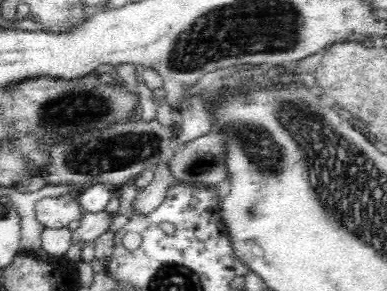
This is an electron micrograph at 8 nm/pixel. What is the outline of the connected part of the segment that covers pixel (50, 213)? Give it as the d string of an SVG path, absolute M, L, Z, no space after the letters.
M75 194L58 198L41 197L34 202L34 214L42 227L66 228L72 220L79 220L83 213Z

